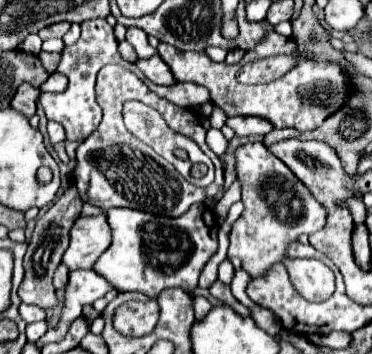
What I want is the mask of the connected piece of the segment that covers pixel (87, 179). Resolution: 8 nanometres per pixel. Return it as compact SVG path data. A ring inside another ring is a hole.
M117 64L103 66L97 74L97 102L103 108L103 120L99 128L77 148L77 166L73 172L75 184L79 188L79 194L85 202L101 206L103 210L109 208L139 208L143 212L151 212L157 216L169 216L179 218L189 210L191 204L203 202L209 196L217 196L223 190L223 168L215 152L206 143L206 129L201 126L199 116L189 110L181 108L155 92L147 88L143 80L139 80L131 70L125 70ZM127 100L138 100L160 112L168 126L185 136L191 137L200 149L213 160L215 164L215 180L207 188L197 188L185 182L181 176L177 176L177 170L159 158L153 148L143 144L139 138L135 138L131 132L127 132L123 124L123 104Z

